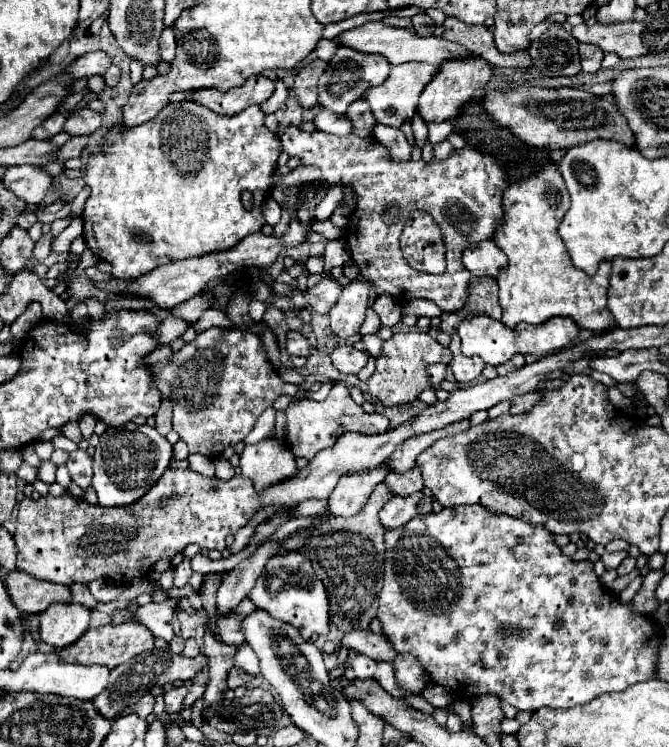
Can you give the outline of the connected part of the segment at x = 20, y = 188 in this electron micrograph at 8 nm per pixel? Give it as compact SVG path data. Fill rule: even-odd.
M31 165L9 167L3 181L9 191L13 191L17 197L25 197L25 201L33 205L41 205L53 185L53 177L49 173L45 173L41 167Z

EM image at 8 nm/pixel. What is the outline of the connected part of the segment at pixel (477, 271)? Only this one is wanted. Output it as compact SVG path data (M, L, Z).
M481 241L465 249L463 263L473 273L473 277L497 279L499 271L507 267L507 257L493 241Z

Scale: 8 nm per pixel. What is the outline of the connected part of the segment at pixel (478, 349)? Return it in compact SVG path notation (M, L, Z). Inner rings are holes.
M477 315L473 319L467 319L459 325L459 337L461 337L461 349L463 355L467 357L481 357L485 361L485 365L491 367L499 367L505 361L509 361L509 357L521 353L521 355L549 355L553 351L565 349L573 343L573 339L577 337L579 329L577 325L573 325L573 321L563 319L563 317L553 317L553 321L545 321L545 325L535 325L533 329L525 327L525 329L517 329L517 333L513 333L511 329L505 329L505 325L501 321L493 321L487 315Z

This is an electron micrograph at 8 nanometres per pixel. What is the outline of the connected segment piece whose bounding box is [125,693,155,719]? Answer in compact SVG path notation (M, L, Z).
M147 693L145 697L141 697L141 701L137 705L133 705L133 709L125 709L125 715L137 713L141 719L147 719L153 713L153 705L155 705L155 697L151 693Z

